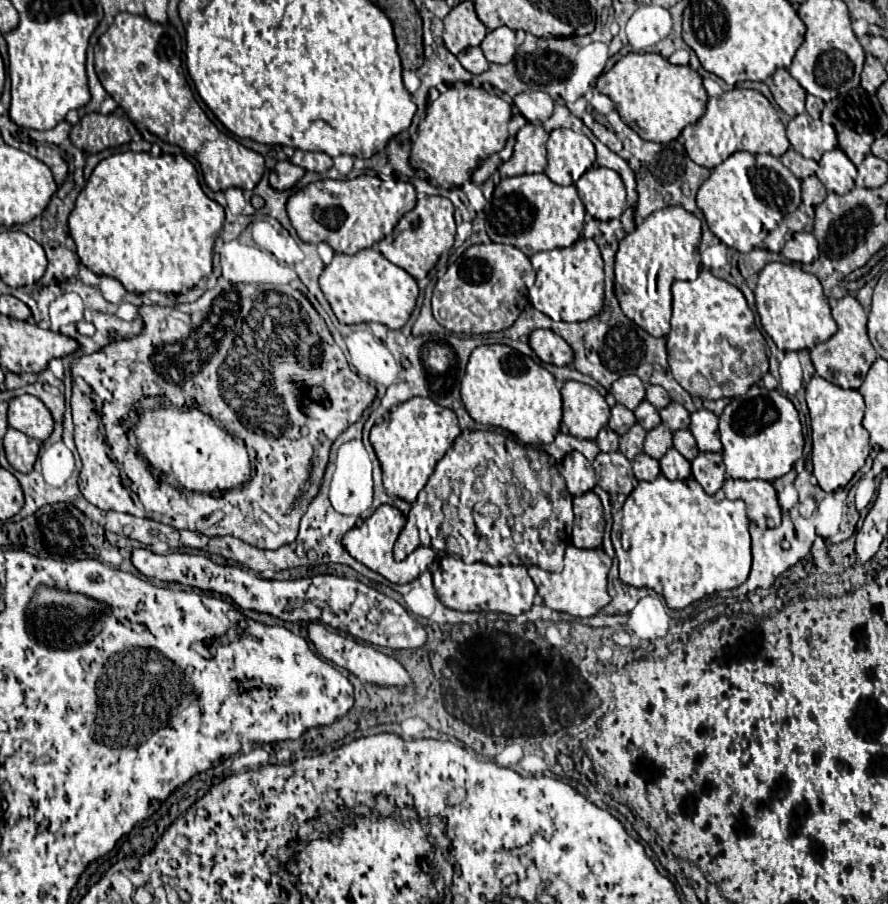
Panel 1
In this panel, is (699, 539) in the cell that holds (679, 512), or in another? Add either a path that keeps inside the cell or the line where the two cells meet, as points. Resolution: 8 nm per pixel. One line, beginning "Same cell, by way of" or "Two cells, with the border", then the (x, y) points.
Same cell, by way of (699, 527)

